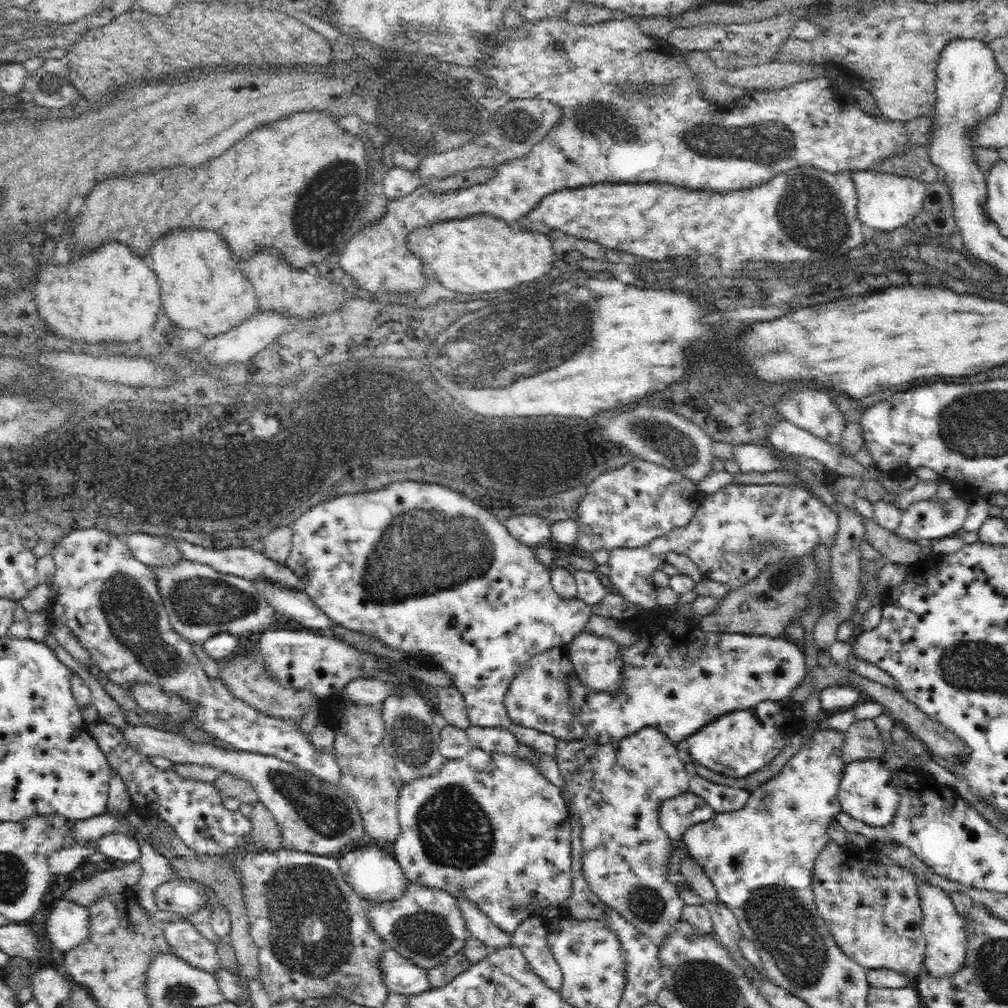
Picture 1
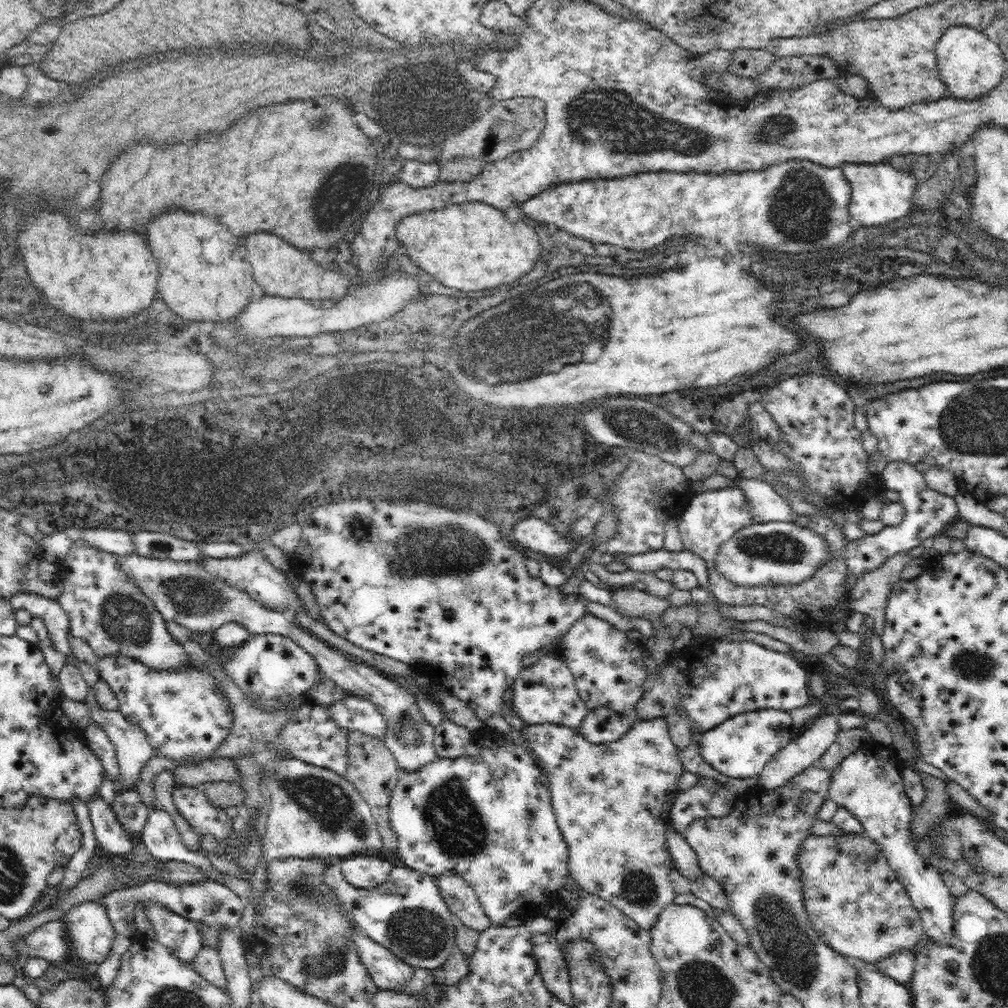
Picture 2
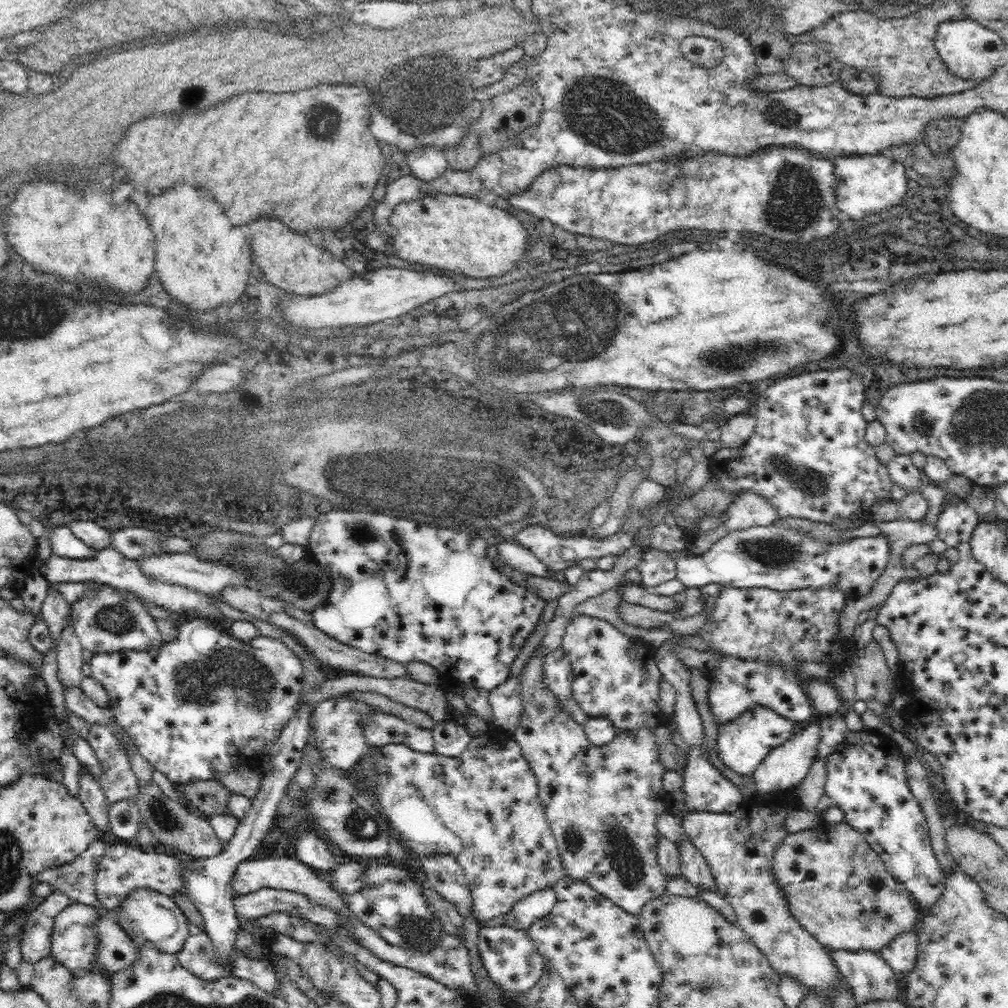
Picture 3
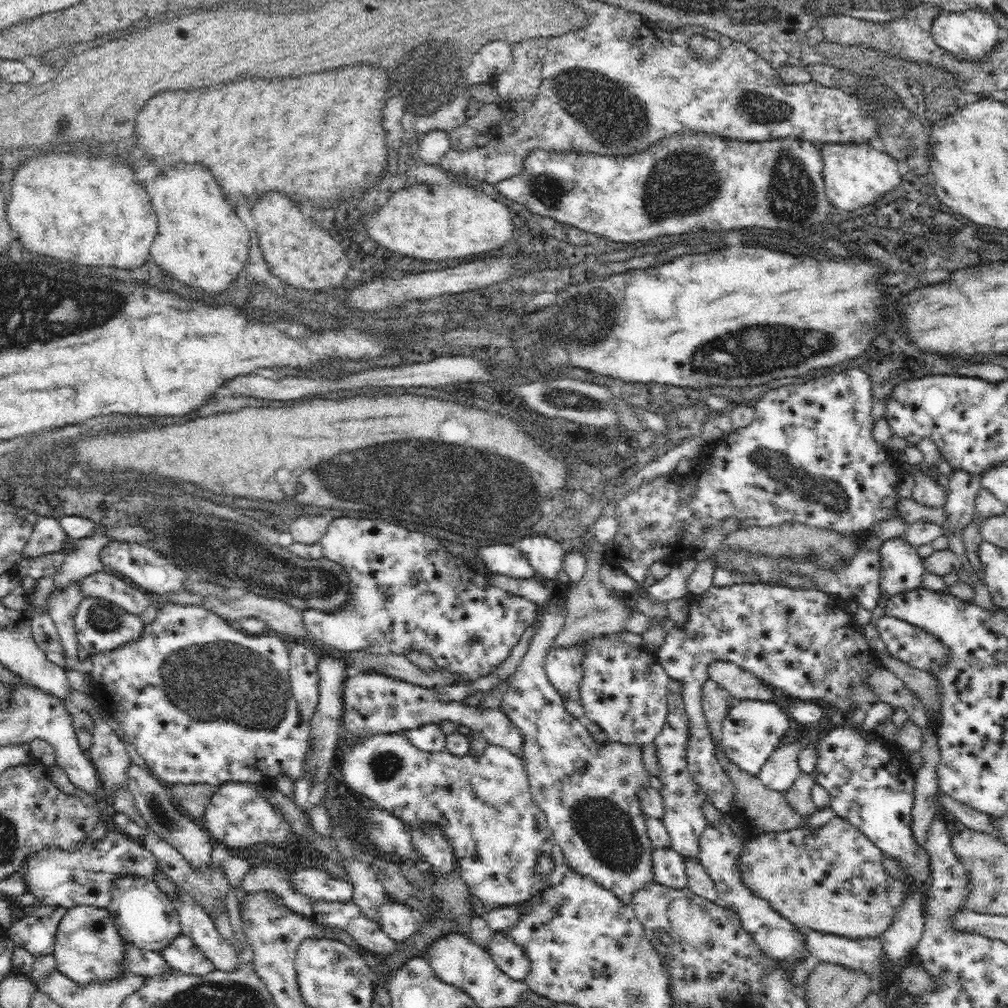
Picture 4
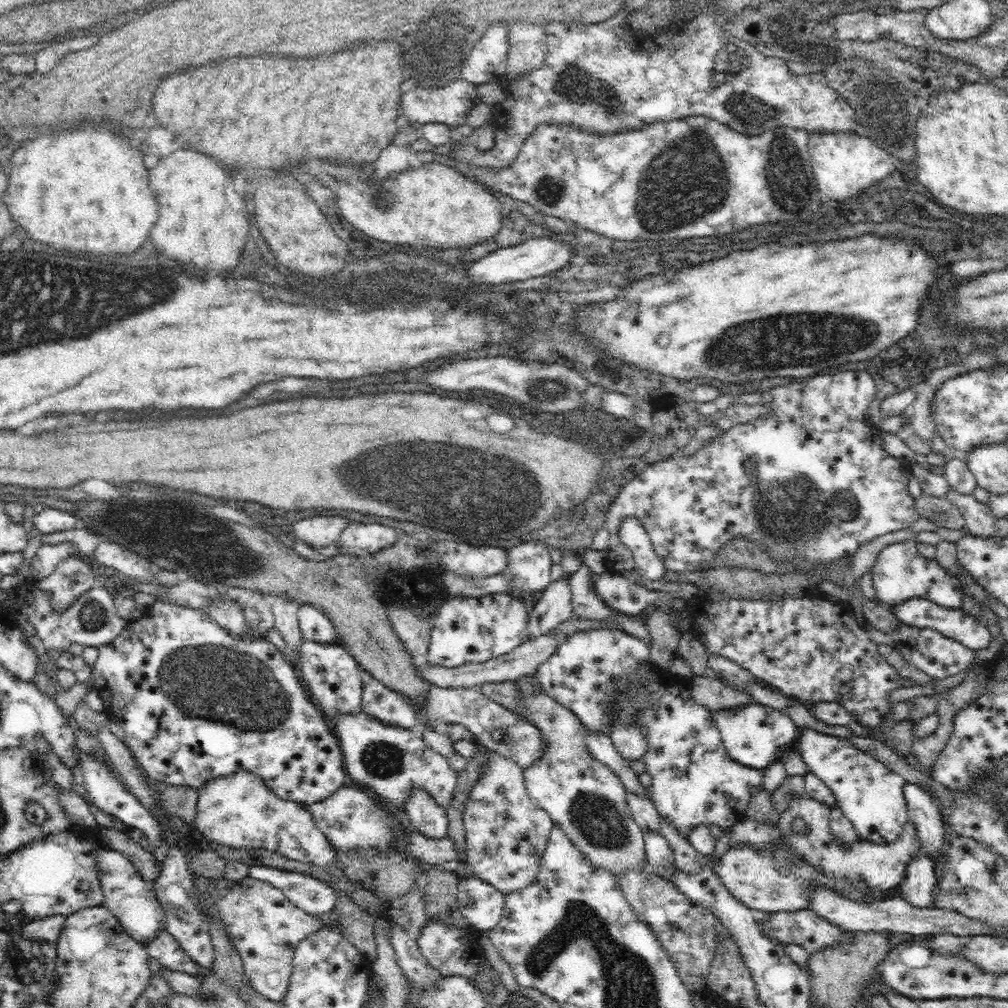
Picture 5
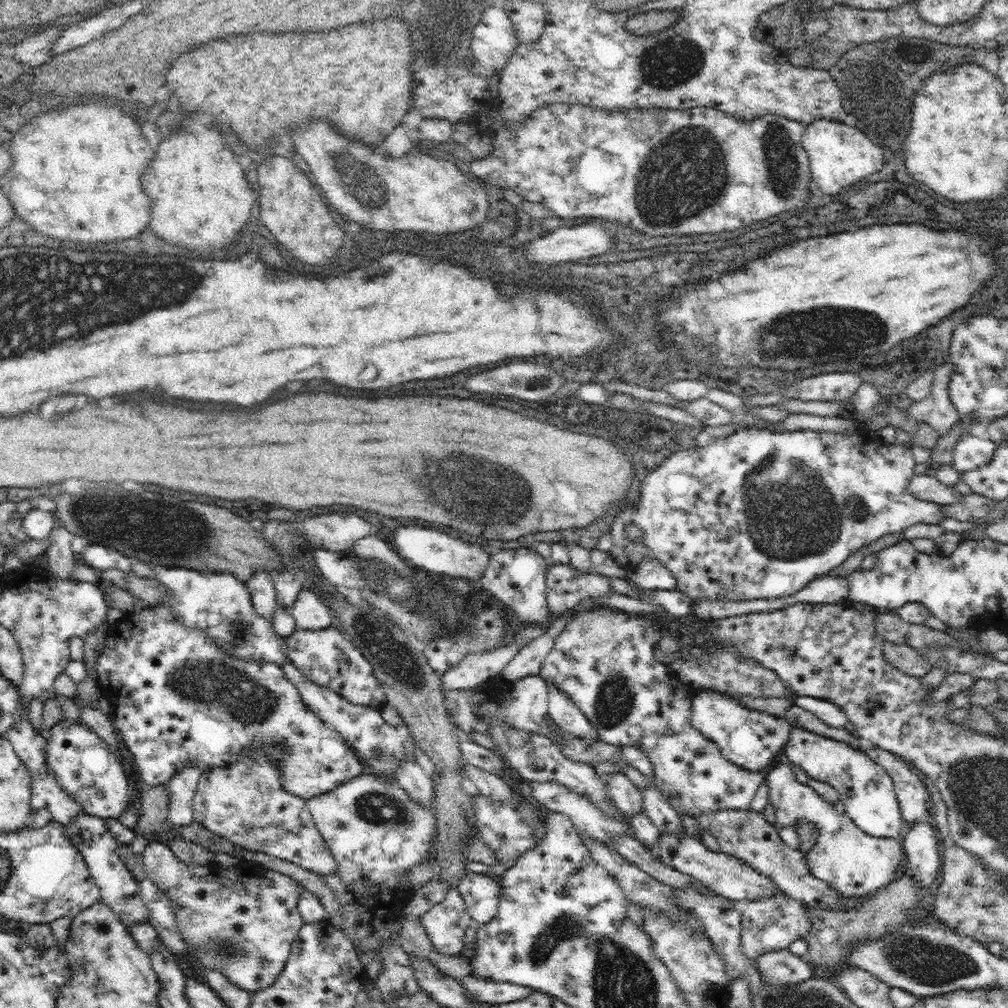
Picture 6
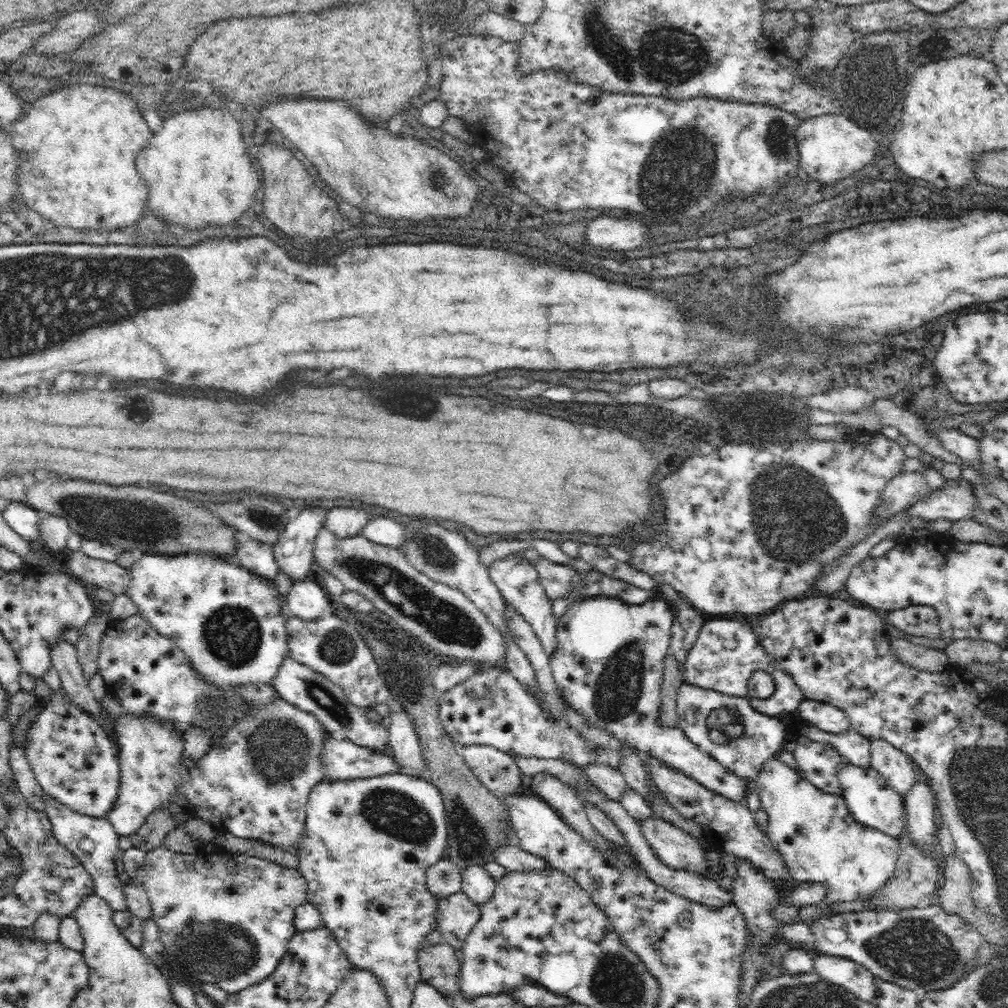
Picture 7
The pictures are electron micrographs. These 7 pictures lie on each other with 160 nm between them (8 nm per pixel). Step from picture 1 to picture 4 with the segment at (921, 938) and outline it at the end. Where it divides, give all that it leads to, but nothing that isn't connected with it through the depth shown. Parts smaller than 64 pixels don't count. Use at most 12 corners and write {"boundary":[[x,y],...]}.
{"boundary":[[837,815],[757,835],[742,883],[798,929],[880,939],[910,889]]}

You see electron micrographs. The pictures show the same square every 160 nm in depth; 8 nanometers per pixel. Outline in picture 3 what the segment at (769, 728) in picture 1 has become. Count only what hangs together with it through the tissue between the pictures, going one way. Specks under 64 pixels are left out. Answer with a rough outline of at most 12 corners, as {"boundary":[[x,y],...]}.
{"boundary":[[756,705],[719,723],[716,747],[753,774],[792,736],[792,720]]}

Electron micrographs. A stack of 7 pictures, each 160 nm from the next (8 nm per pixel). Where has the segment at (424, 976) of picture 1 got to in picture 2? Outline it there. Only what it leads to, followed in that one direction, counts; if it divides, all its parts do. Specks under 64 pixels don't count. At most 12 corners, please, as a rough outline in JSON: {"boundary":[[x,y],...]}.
{"boundary":[[356,925],[349,935],[378,989],[400,990],[412,966]]}

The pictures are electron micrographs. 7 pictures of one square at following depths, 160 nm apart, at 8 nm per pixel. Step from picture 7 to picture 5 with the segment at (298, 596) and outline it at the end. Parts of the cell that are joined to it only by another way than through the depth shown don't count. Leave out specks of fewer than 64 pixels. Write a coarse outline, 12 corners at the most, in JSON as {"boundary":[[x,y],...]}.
{"boundary":[[313,604],[298,611],[306,641],[338,642],[330,619]]}

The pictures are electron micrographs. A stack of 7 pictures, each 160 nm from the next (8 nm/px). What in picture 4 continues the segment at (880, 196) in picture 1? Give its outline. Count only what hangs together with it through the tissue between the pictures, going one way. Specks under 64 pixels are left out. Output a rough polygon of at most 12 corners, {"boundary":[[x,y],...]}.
{"boundary":[[870,142],[820,144],[826,196],[856,210],[902,176]]}

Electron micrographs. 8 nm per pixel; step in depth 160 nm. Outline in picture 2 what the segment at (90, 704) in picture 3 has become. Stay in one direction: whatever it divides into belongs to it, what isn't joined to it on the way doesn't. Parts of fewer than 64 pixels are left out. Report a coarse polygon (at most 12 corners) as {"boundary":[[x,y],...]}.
{"boundary":[[89,705],[115,746],[124,788],[135,788],[155,750],[118,709]]}

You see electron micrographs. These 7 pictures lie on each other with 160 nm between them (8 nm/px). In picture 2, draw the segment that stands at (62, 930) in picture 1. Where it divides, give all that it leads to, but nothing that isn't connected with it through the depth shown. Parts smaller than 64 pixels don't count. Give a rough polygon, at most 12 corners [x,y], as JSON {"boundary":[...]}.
{"boundary":[[97,901],[64,914],[72,953],[110,956],[115,930]]}

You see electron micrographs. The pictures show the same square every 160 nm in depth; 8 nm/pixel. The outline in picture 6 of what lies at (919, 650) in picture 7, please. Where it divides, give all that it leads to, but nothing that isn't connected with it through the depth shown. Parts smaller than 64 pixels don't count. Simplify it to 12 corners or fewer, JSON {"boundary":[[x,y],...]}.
{"boundary":[[884,640],[890,664],[910,676],[922,677],[932,665],[906,643]]}

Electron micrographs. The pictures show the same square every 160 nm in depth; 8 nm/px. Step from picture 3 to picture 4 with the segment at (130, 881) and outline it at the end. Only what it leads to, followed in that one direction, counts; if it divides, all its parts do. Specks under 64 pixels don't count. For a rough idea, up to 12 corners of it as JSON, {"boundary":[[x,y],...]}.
{"boundary":[[108,832],[23,863],[35,905],[106,909],[118,878],[160,872],[141,839]]}

